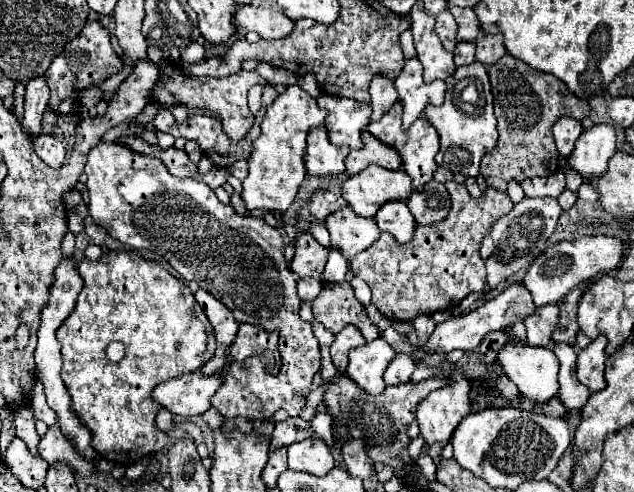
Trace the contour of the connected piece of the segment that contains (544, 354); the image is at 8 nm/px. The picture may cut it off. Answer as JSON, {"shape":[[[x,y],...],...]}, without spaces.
{"shape":[[[506,344],[500,348],[496,362],[502,366],[506,376],[518,386],[520,394],[534,404],[546,404],[550,398],[558,394],[558,360],[550,348],[538,348],[530,344]]]}

